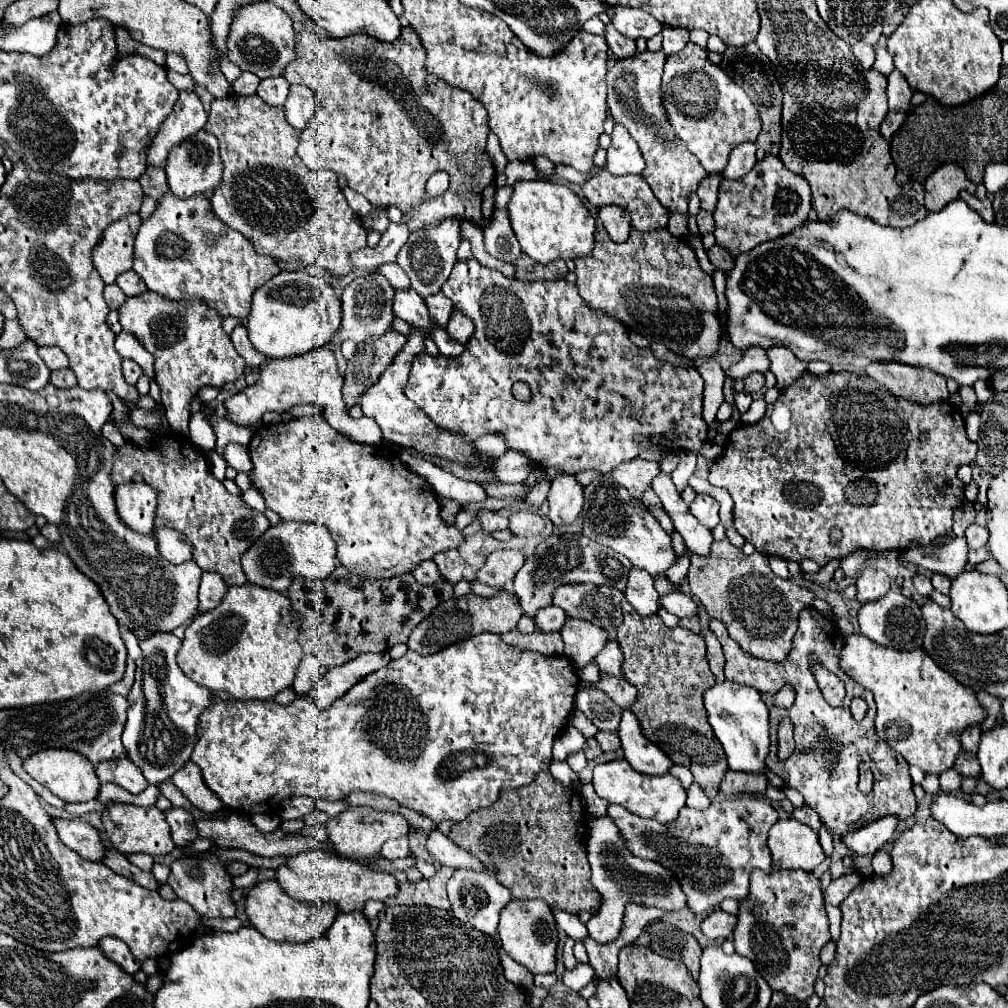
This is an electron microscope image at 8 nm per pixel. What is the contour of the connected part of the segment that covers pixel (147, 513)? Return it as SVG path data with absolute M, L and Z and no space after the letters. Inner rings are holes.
M146 482L116 486L116 508L126 526L142 534L152 532L156 518L156 490Z

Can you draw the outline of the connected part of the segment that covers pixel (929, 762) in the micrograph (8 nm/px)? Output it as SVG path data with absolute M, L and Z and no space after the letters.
M852 634L844 642L840 668L874 694L878 706L876 734L902 754L908 764L918 766L926 774L940 774L952 768L960 750L962 730L986 718L976 694L960 686L946 670L938 668L920 648L900 652L878 646L862 634Z

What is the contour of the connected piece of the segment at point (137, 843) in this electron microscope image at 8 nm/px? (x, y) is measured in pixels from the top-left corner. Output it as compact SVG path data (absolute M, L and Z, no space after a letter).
M112 804L104 808L102 812L102 830L112 848L116 848L120 854L138 854L146 852L152 856L164 856L174 850L174 842L170 836L170 828L164 820L164 812L156 806L140 808L140 806L128 806L128 804Z

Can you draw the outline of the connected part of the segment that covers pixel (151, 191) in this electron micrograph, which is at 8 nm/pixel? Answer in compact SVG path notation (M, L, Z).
M148 166L146 172L144 172L138 180L140 180L140 184L142 184L144 194L150 196L150 198L154 198L154 200L164 198L164 194L168 192L166 174L164 174L164 170L160 170L160 168L152 168L152 166Z

